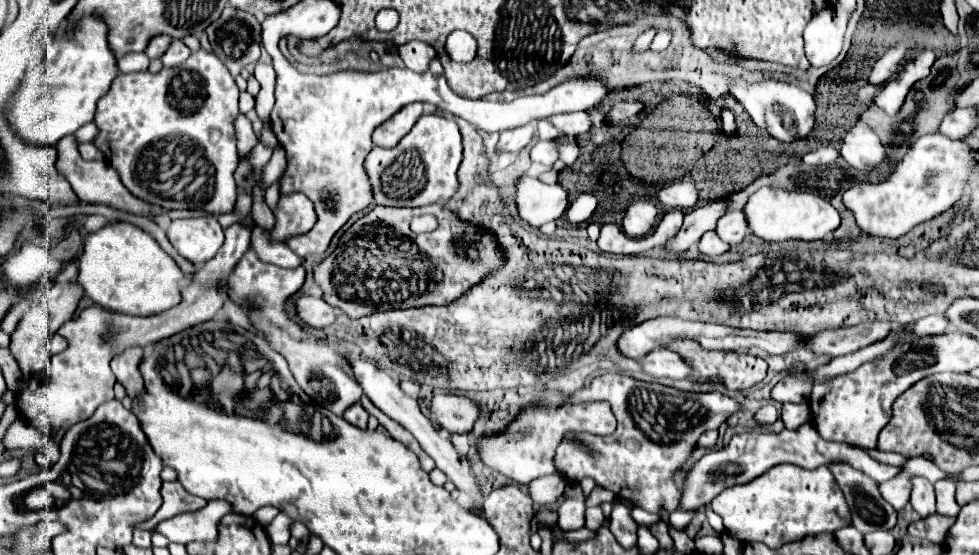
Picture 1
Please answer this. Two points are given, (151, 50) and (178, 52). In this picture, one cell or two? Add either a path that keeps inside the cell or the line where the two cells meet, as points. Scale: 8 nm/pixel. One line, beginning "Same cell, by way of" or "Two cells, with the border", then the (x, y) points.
Two cells, with the border (160, 59), (161, 56), (163, 56), (163, 54), (165, 54), (165, 52), (169, 49), (169, 46), (171, 45), (171, 42), (174, 39)

